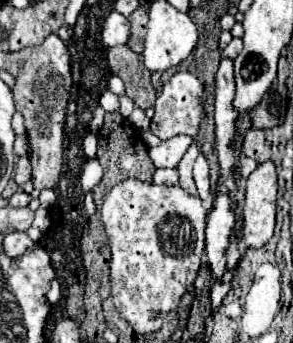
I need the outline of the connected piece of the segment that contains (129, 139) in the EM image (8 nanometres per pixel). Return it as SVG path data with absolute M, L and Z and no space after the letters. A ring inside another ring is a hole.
M121 112L105 114L105 124L103 124L103 128L99 130L97 136L99 136L97 160L99 160L99 164L101 164L103 170L105 170L101 182L93 188L93 200L95 200L97 212L99 212L107 190L111 190L111 186L115 186L115 182L121 182L121 180L127 178L129 174L131 174L133 178L151 182L151 180L153 180L153 172L155 172L155 164L151 162L151 158L149 158L149 154L147 154L147 146L145 146L143 138L141 138L139 130L133 128L133 126L121 116Z

